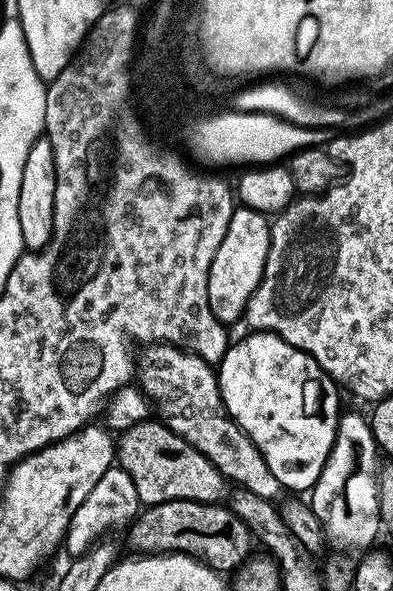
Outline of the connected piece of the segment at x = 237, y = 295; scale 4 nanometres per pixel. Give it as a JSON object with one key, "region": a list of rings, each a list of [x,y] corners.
{"region":[[[243,205],[237,206],[230,217],[230,225],[226,229],[226,237],[222,237],[222,245],[218,245],[218,253],[214,253],[214,265],[210,265],[210,309],[214,309],[214,317],[225,325],[240,323],[246,305],[258,289],[258,281],[262,281],[262,269],[266,265],[266,253],[270,249],[269,216]]]}

